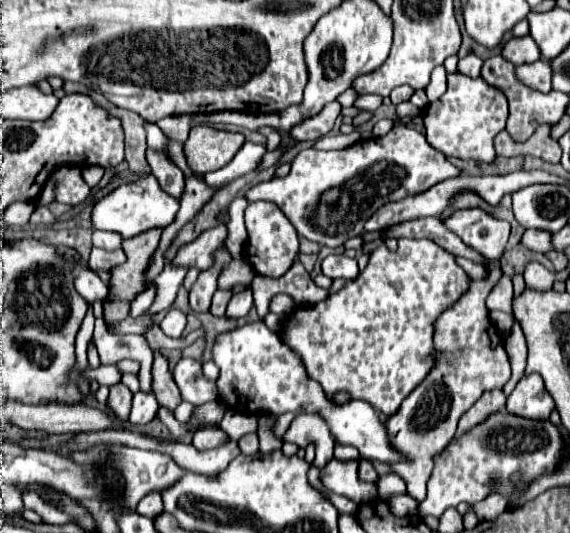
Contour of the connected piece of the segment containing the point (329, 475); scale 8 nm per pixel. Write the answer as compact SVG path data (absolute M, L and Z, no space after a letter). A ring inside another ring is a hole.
M332 458L326 468L320 470L320 482L326 490L342 494L356 504L370 502L378 498L376 484L358 480L358 462L356 460L336 460Z

